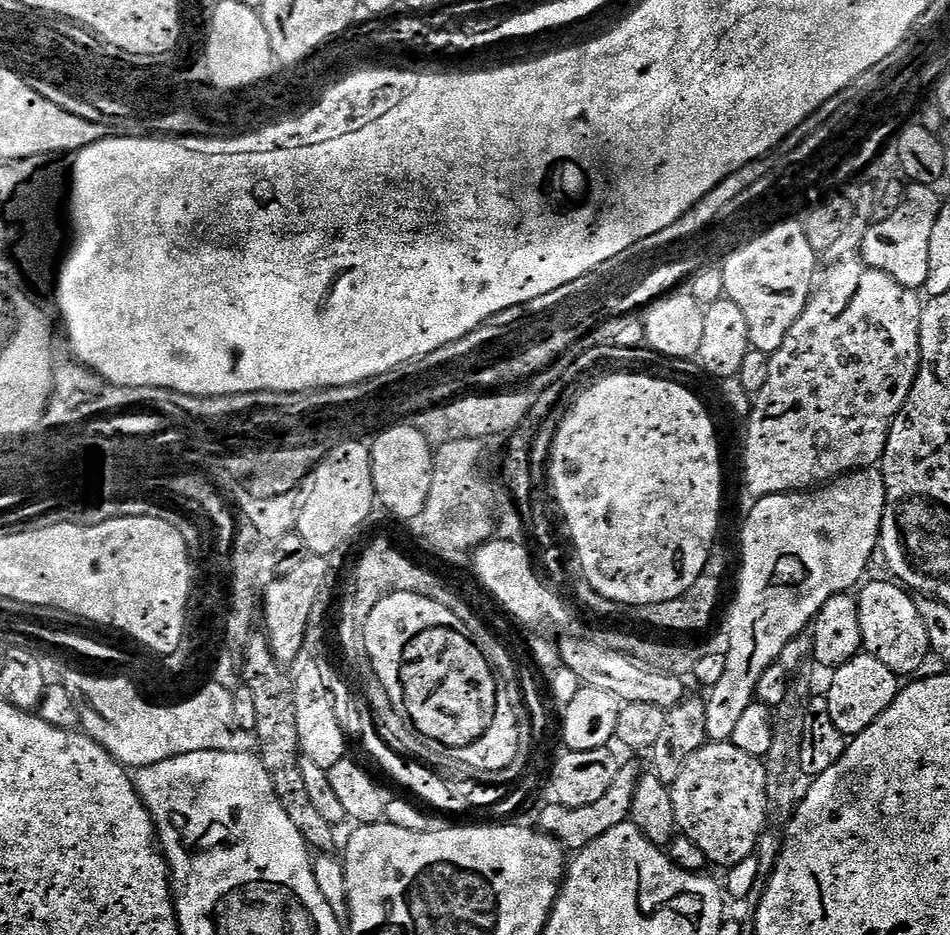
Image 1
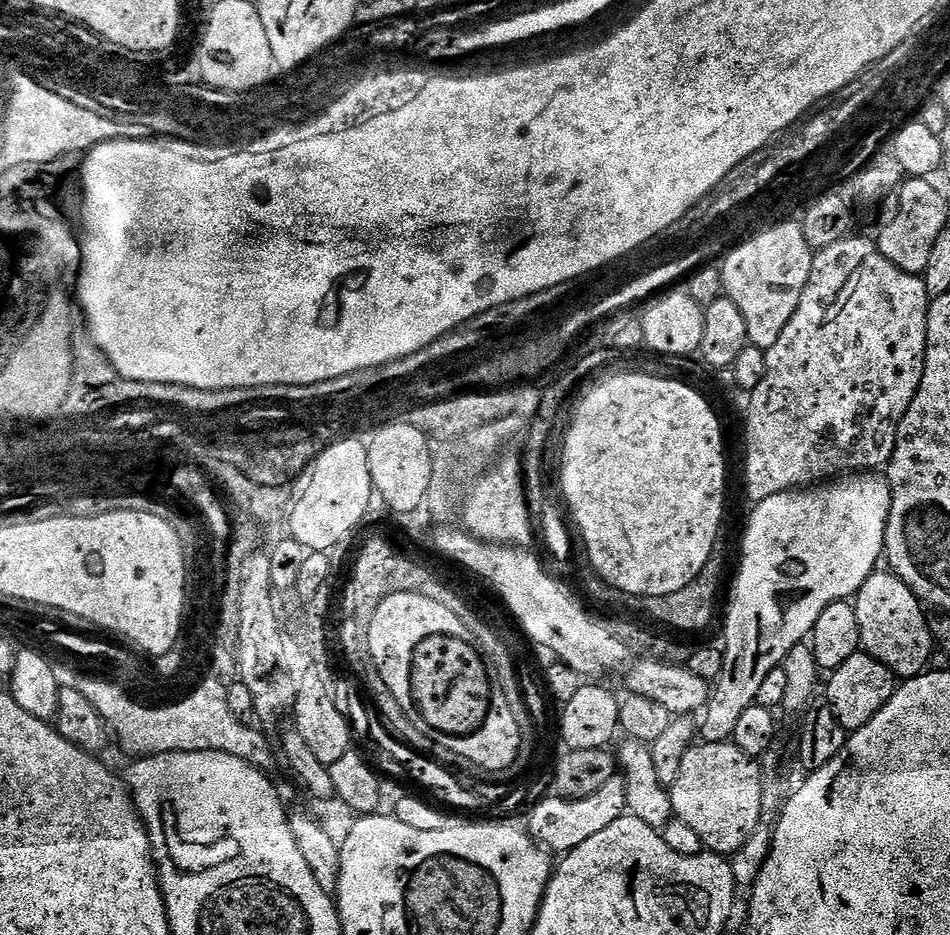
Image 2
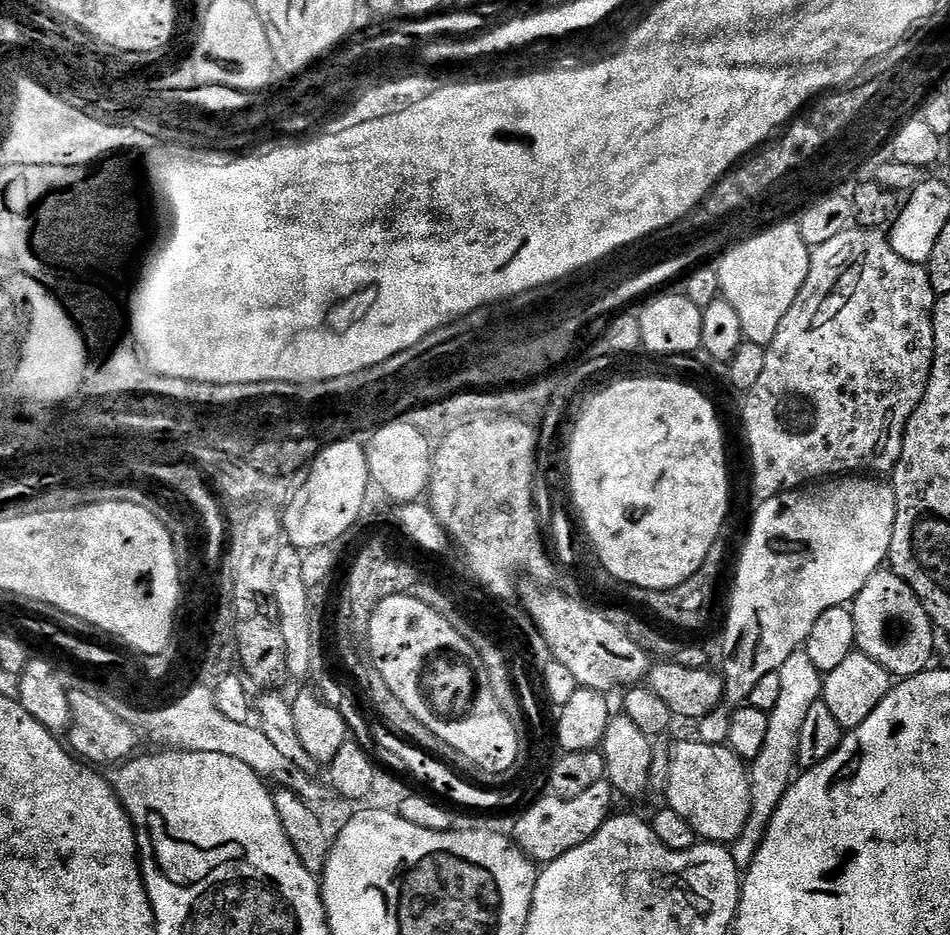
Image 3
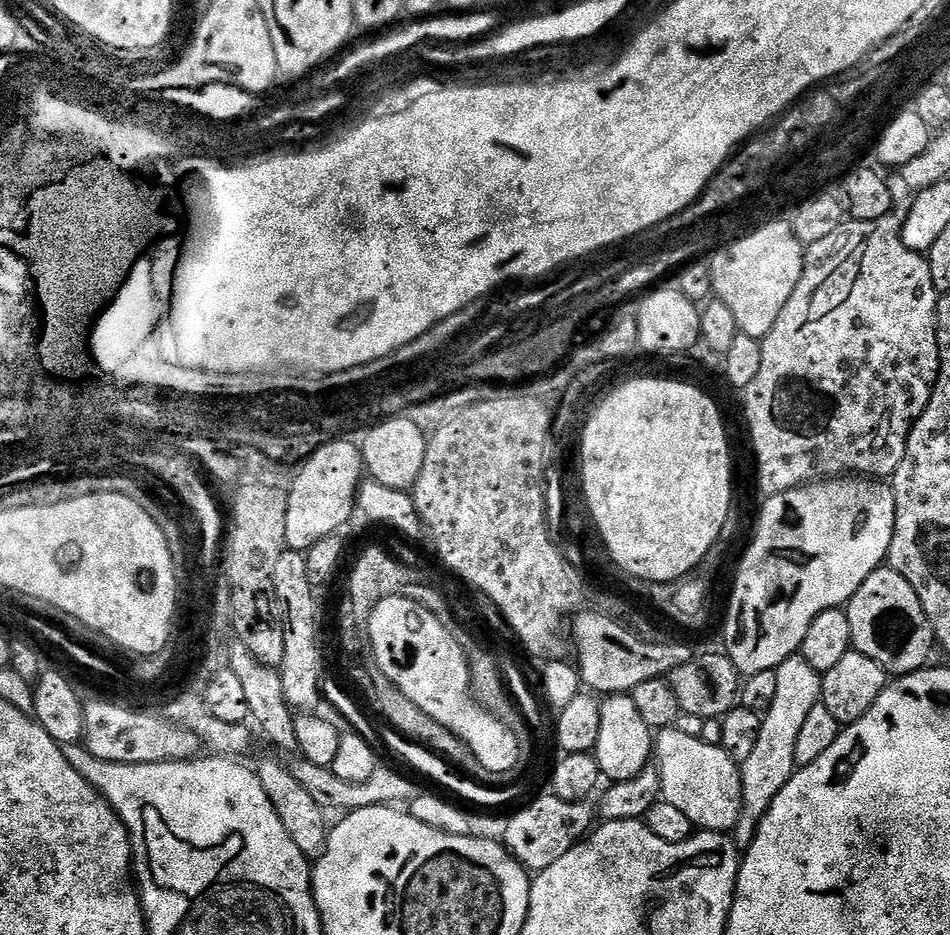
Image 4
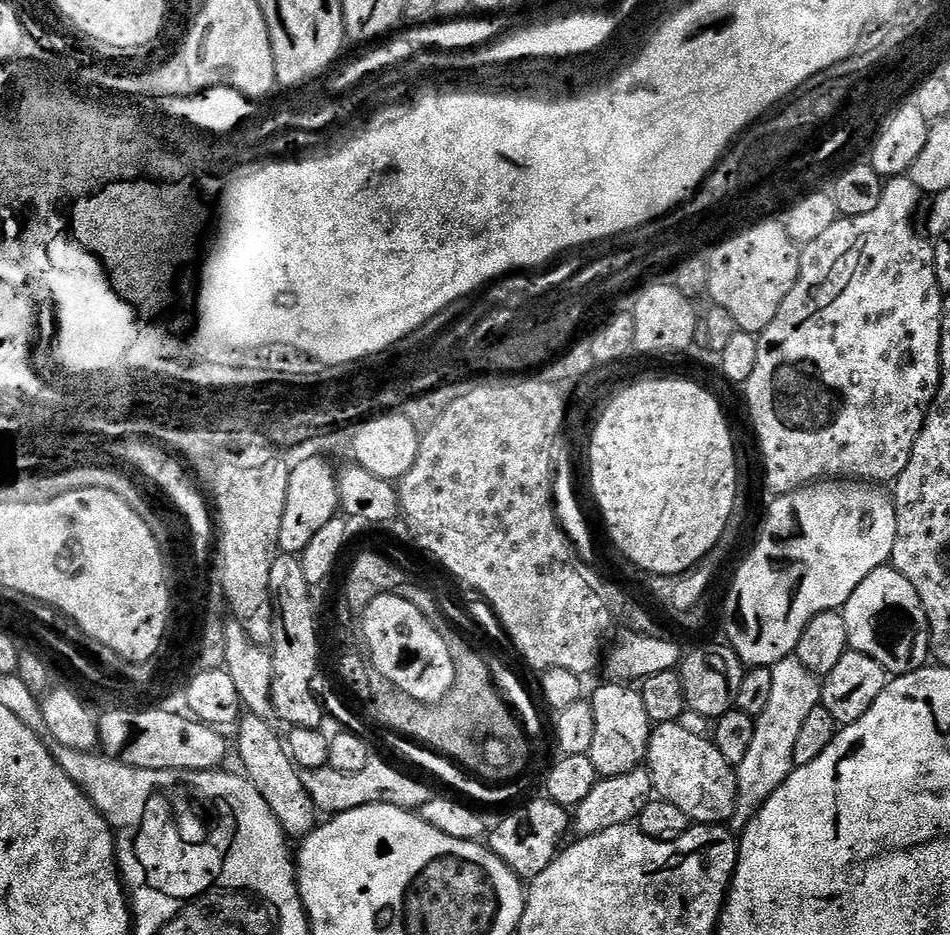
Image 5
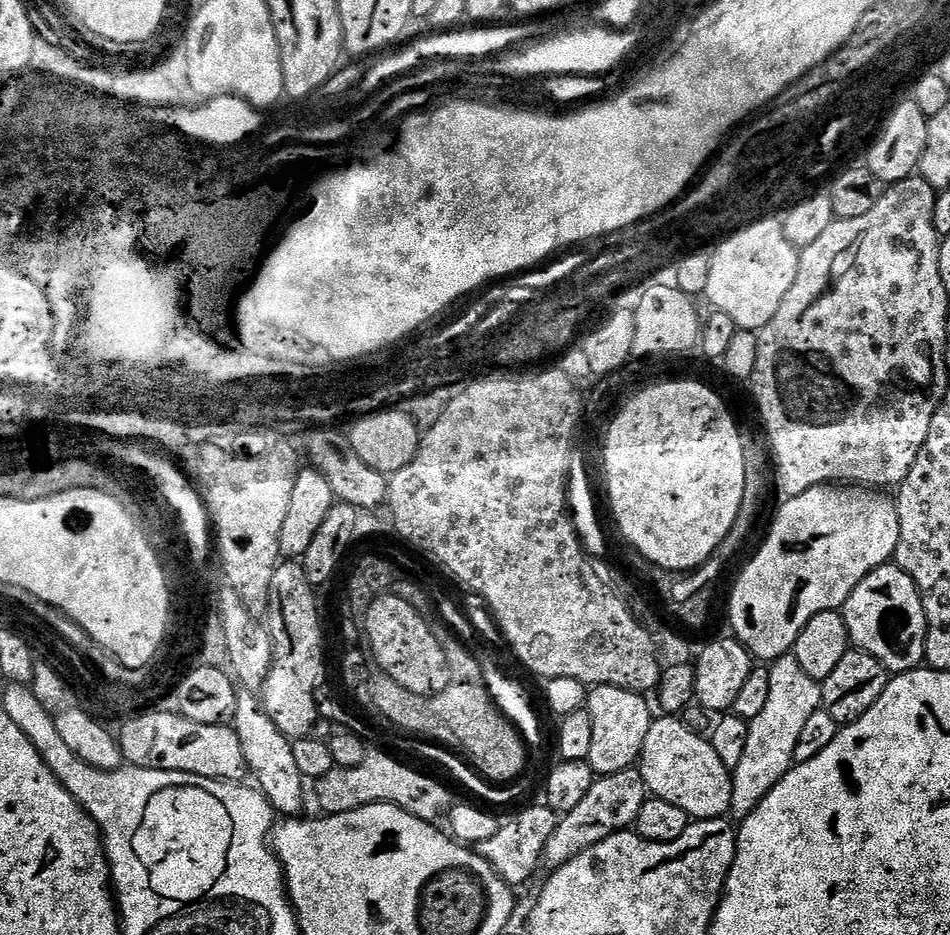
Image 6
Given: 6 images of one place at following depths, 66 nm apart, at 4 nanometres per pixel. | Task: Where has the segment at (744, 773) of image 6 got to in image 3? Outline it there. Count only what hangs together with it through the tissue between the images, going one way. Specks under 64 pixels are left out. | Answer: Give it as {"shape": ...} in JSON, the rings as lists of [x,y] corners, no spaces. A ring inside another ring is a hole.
{"shape":[[[803,650],[790,654],[780,667],[779,674],[782,678],[782,694],[778,697],[778,706],[774,706],[774,710],[768,713],[770,730],[766,730],[766,742],[762,742],[762,754],[758,754],[758,758],[750,764],[752,778],[750,818],[746,818],[746,826],[742,826],[742,834],[730,845],[734,862],[742,870],[747,870],[750,862],[754,862],[754,854],[758,854],[758,846],[762,846],[762,840],[766,838],[766,830],[782,798],[788,792],[788,785],[794,779],[792,768],[797,767],[796,751],[802,721],[810,711],[810,706],[814,706],[814,702],[822,696],[822,673],[816,669],[814,662],[810,662],[810,654],[806,654]]]}

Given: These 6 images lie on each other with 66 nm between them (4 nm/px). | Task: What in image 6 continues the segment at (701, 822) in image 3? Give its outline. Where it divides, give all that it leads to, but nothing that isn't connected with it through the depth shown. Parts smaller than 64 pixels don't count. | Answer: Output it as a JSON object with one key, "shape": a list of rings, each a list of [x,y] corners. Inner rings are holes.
{"shape":[[[667,714],[653,719],[638,761],[644,784],[655,799],[686,810],[693,821],[727,817],[732,811],[732,772],[714,754],[711,739],[703,740],[682,721]]]}

